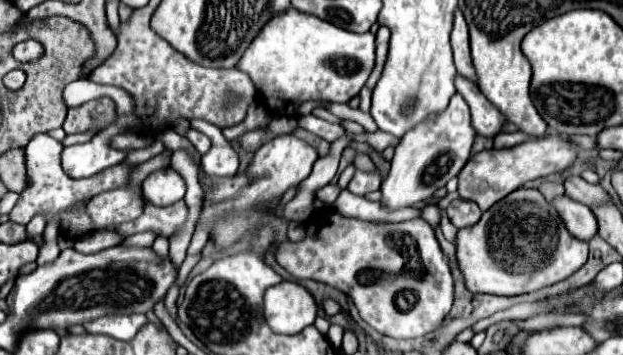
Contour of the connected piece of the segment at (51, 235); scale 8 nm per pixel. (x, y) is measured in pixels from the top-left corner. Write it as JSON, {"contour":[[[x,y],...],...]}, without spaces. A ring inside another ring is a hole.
{"contour":[[[54,222],[47,224],[44,230],[44,244],[39,249],[39,254],[36,259],[36,264],[46,264],[55,260],[60,254],[60,249],[57,243],[58,228]]]}

